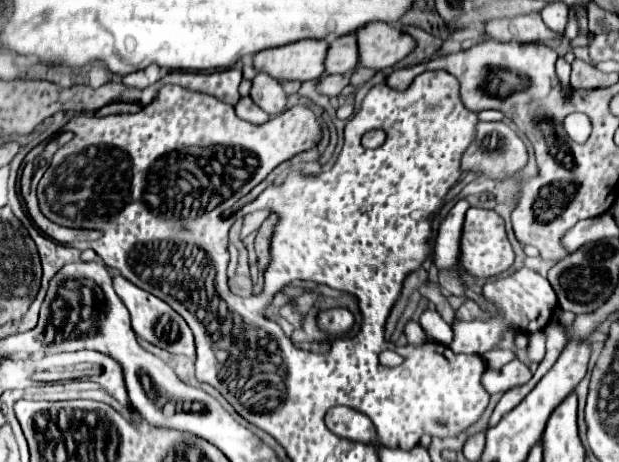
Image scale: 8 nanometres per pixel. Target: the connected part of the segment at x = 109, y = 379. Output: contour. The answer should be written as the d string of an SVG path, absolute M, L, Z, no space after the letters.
M77 351L77 353L73 353L73 357L79 357L79 363L97 363L97 365L101 365L103 373L99 377L93 377L93 381L97 381L103 389L107 389L107 393L113 395L119 403L129 405L119 363L115 363L111 357L107 357L103 353L97 353L97 351Z

